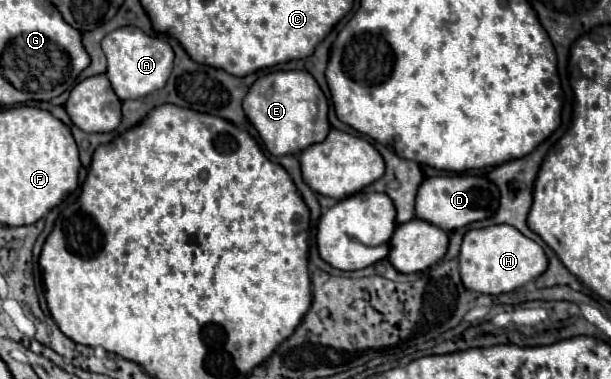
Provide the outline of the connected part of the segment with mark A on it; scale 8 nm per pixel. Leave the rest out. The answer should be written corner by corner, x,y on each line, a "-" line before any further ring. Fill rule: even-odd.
124,26
124,28
118,28
110,34
106,34
102,40
102,50
108,58
106,76
110,78
110,84
116,92
116,96
120,96
120,100
144,98
150,92
164,88
164,84
172,72
172,64
174,64
172,46
158,36
144,34
136,26

